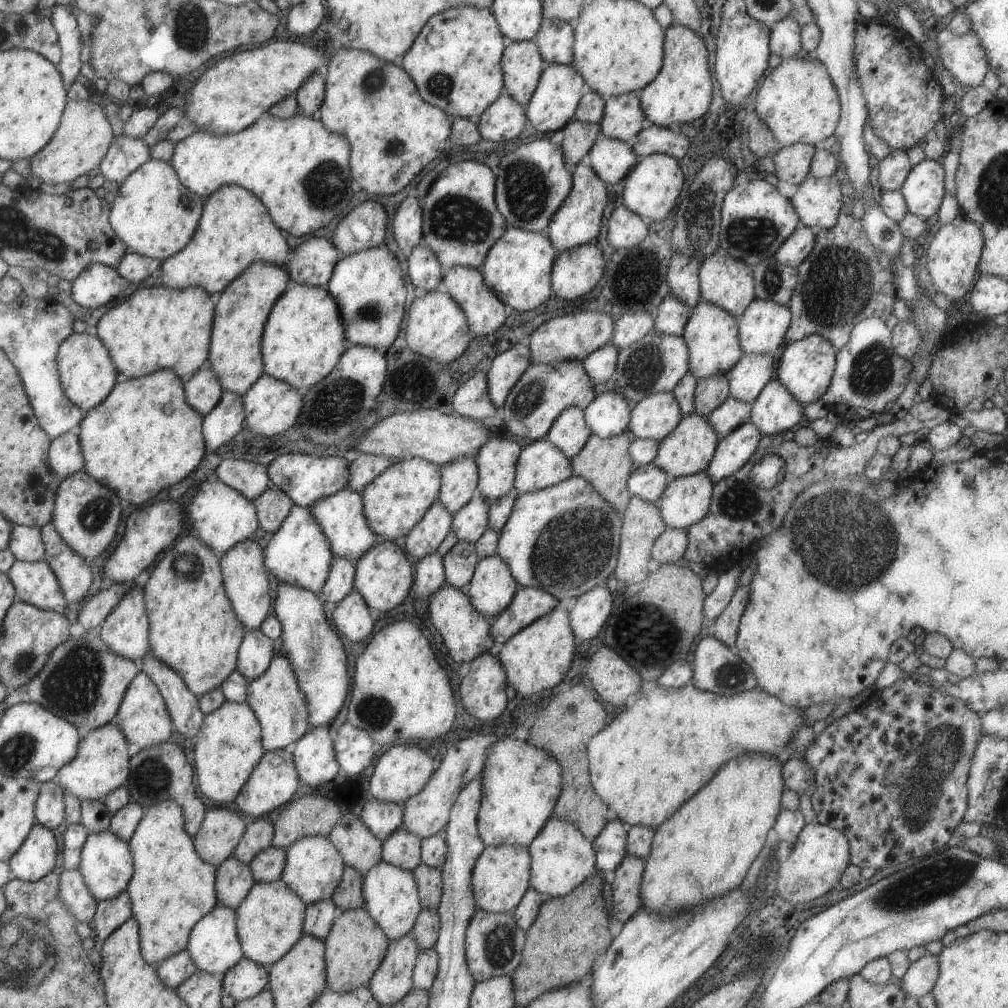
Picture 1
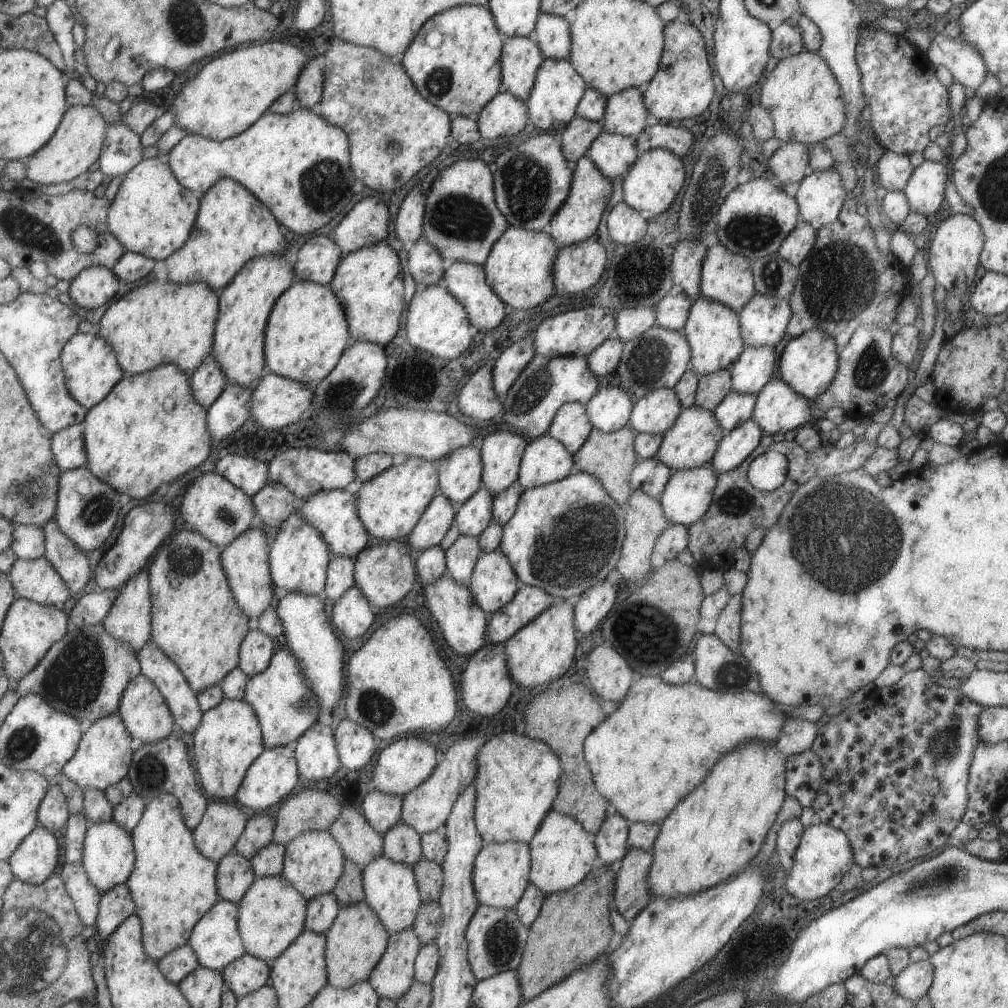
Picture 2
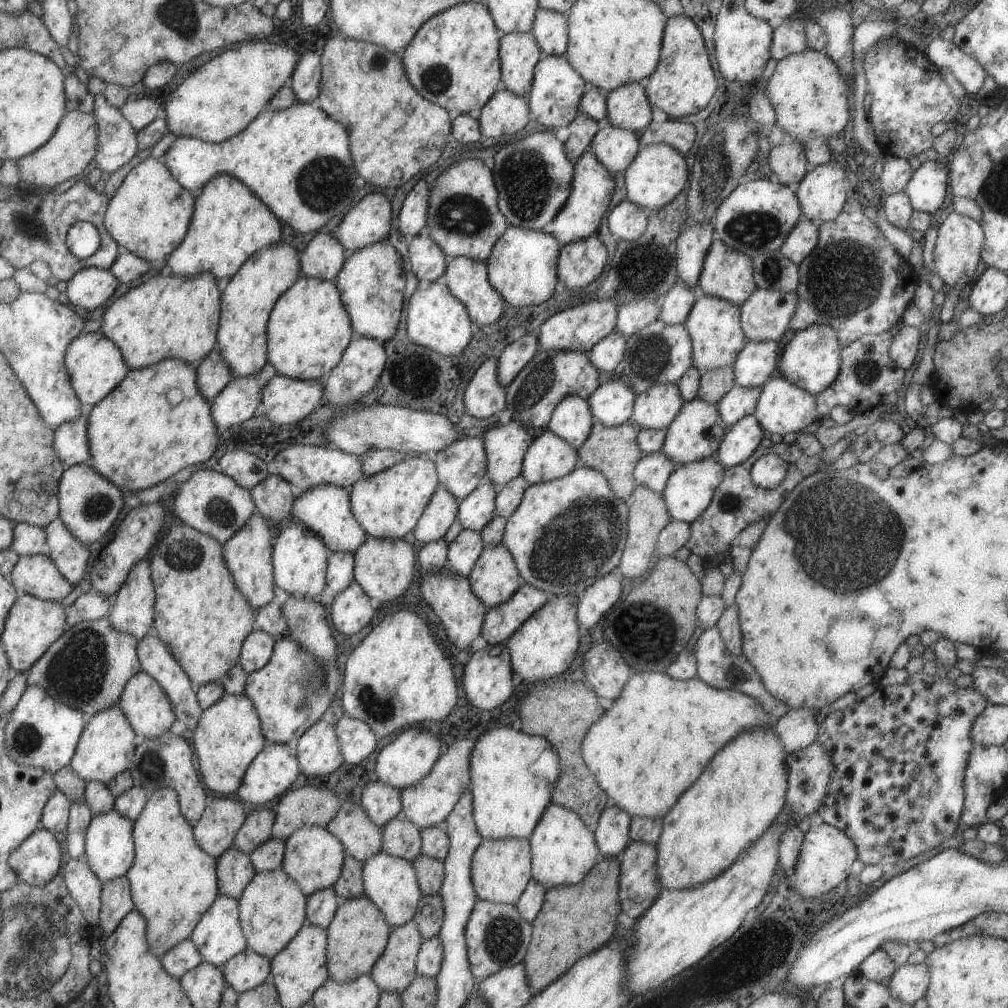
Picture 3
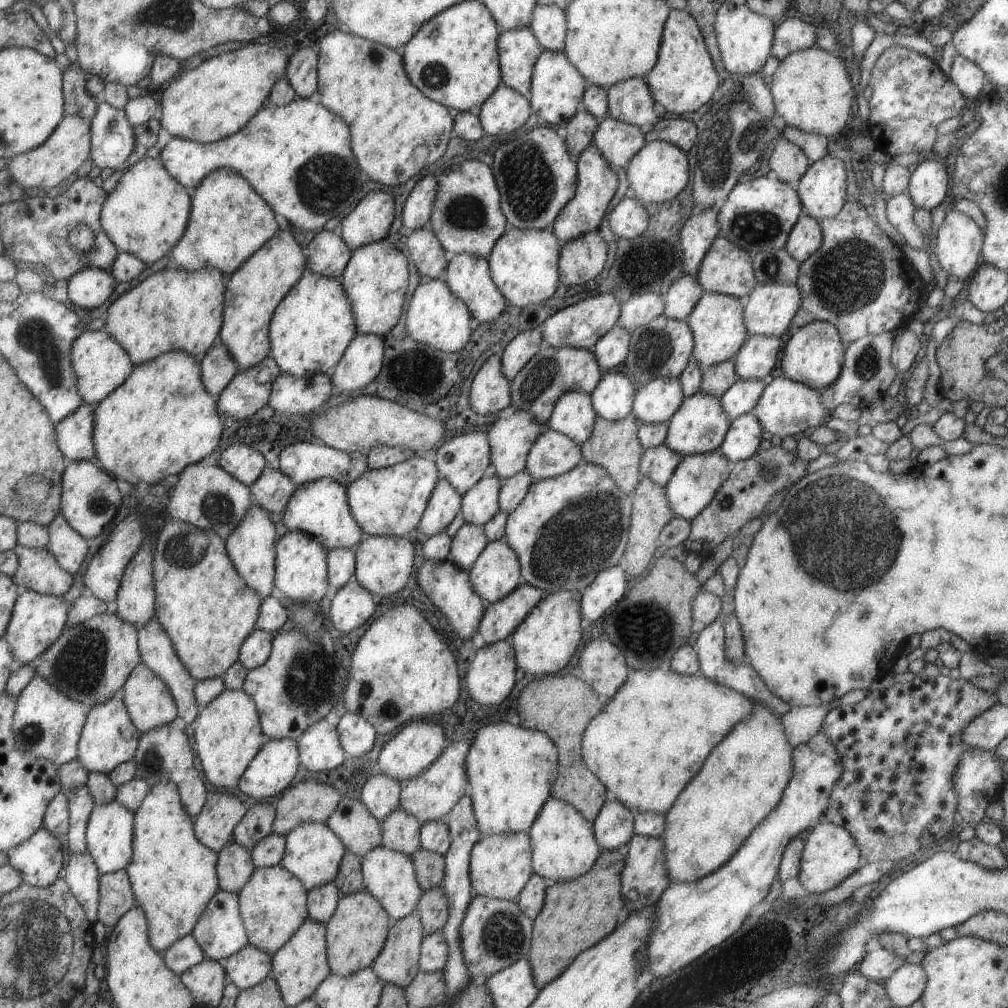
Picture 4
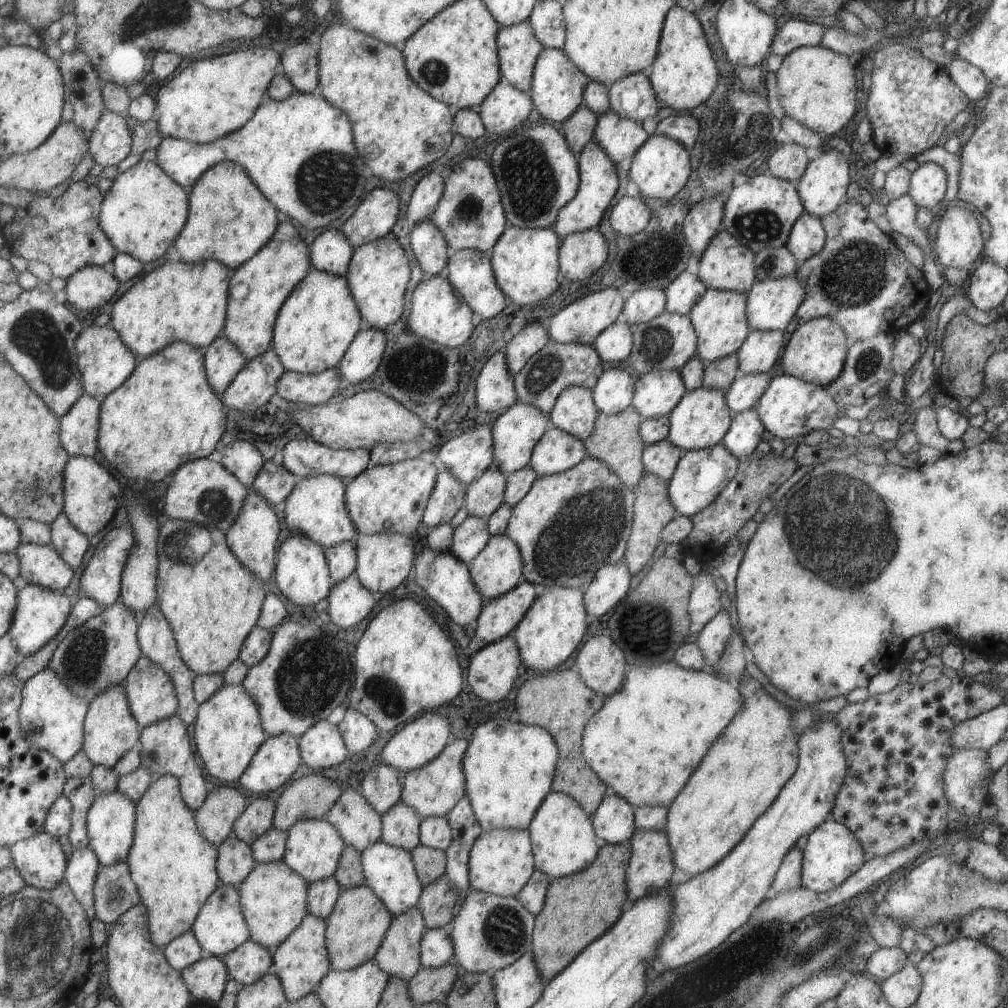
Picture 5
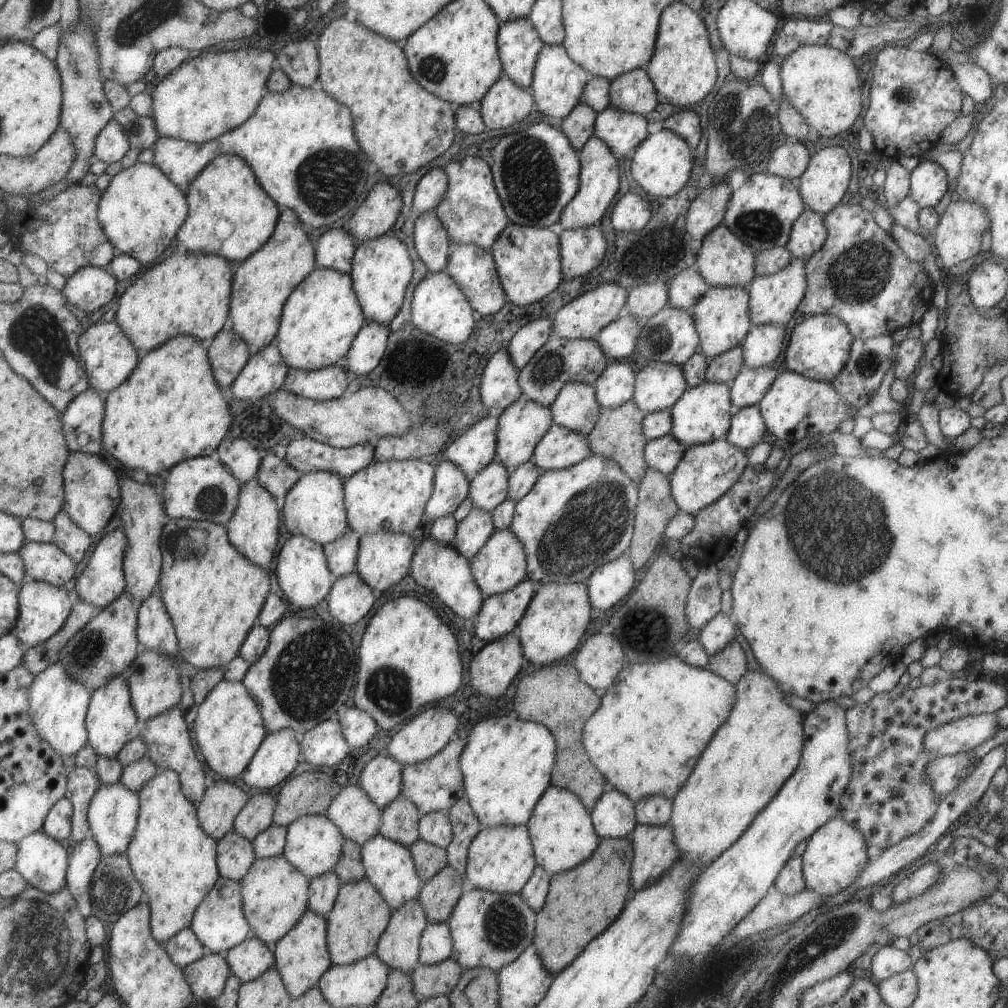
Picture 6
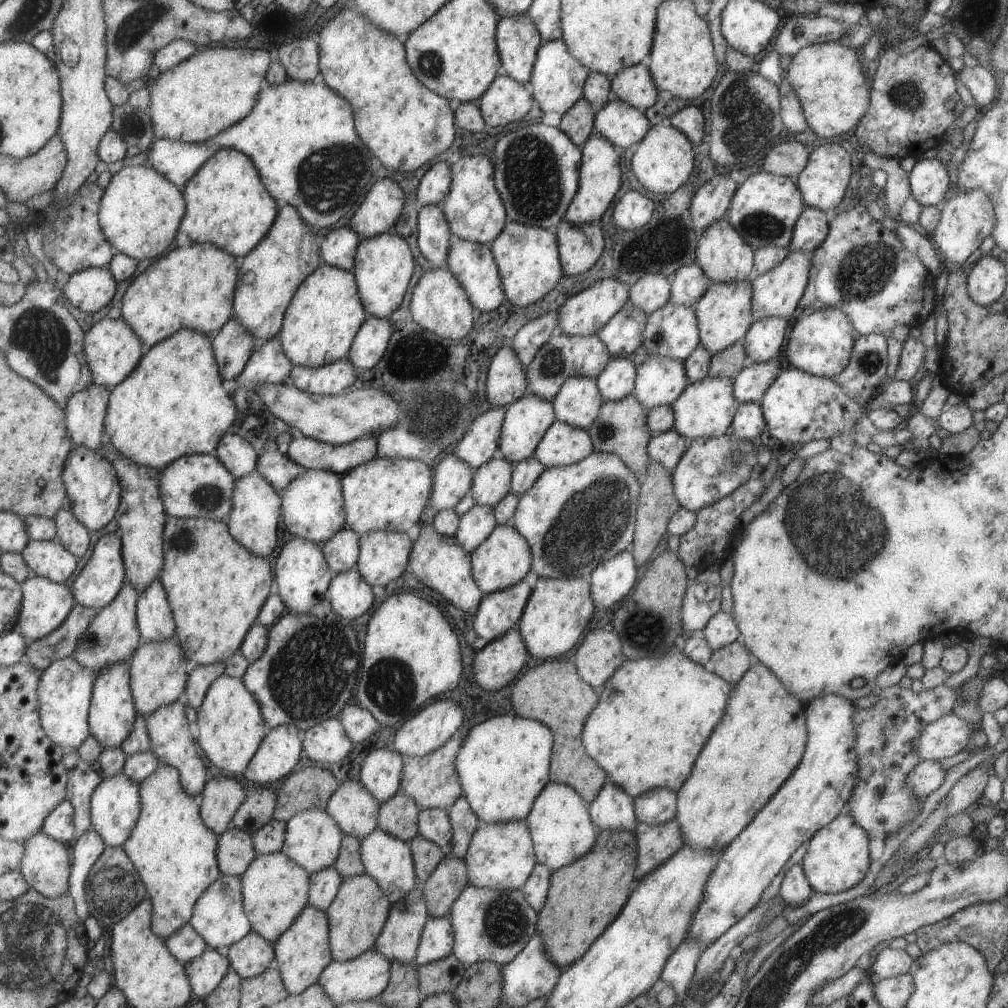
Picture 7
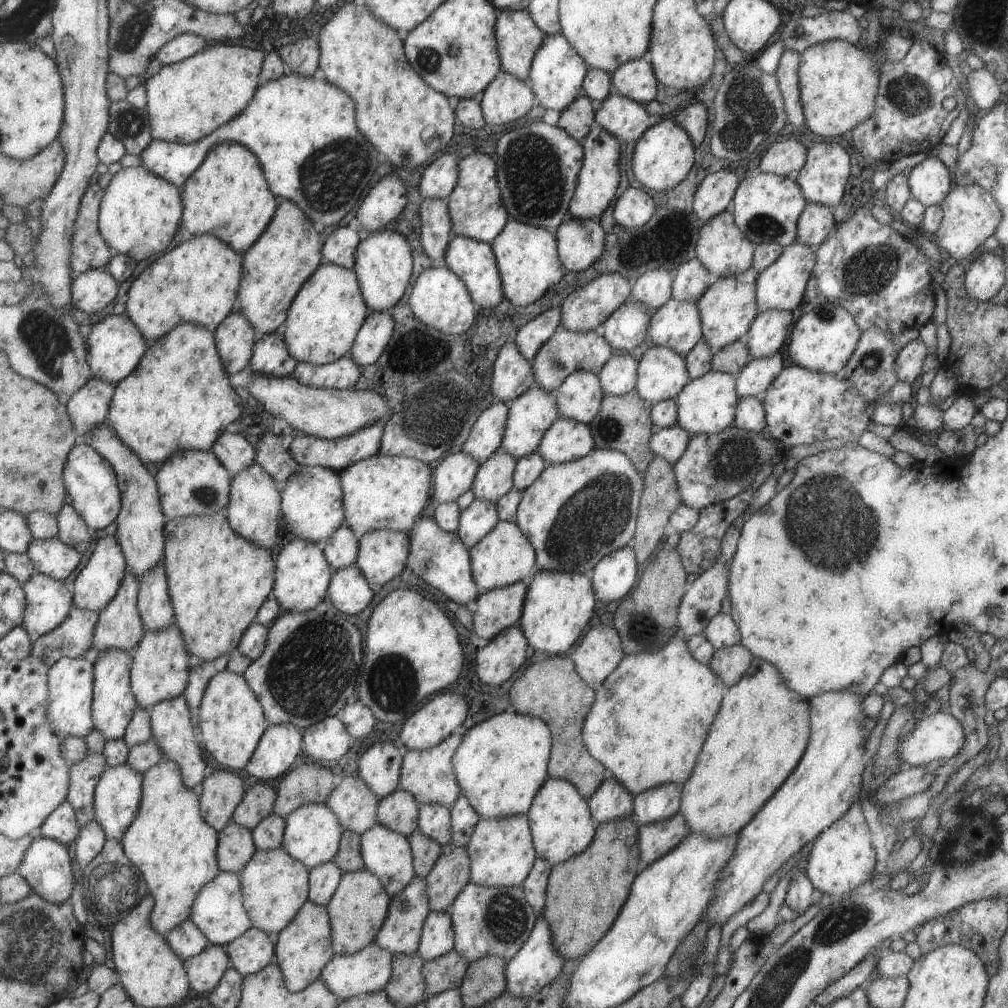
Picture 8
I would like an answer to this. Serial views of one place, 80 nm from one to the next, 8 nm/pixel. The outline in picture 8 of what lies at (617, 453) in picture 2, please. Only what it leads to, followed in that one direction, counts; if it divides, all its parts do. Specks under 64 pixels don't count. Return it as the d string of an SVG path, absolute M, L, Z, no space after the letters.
M635 387L624 395L615 396L605 393L602 396L597 414L587 424L592 432L594 447L622 452L631 461L635 470L643 475L654 455L648 443L655 430L650 417L652 405L638 395Z

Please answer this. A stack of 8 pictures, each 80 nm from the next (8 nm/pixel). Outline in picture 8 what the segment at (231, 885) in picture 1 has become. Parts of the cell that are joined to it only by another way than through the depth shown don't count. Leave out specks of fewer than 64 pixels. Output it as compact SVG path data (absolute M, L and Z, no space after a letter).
M231 819L217 834L216 861L219 870L238 873L256 851L250 830Z

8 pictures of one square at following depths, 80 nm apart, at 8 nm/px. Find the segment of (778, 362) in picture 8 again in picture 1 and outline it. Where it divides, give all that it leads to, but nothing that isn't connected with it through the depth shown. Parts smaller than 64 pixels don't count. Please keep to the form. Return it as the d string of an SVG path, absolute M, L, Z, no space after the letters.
M729 396L706 417L718 440L727 436L734 428L750 422L750 408L752 403Z

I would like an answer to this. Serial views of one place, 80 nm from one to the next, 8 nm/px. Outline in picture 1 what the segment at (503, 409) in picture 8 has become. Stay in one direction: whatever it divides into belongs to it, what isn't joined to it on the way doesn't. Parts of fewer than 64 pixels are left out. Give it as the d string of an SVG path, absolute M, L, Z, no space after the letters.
M460 456L438 466L440 489L437 500L453 514L476 493L479 480L475 456Z

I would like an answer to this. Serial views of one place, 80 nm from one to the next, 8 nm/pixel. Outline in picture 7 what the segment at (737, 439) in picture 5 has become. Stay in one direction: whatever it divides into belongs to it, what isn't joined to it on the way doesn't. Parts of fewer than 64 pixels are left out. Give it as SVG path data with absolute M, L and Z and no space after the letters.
M744 402L736 406L729 432L737 438L751 441L761 434L765 426L760 403Z

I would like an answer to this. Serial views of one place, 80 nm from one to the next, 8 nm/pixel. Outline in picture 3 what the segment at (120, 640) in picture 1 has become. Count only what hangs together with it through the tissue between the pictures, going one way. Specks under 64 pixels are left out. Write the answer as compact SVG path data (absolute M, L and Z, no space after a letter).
M143 557L126 574L107 618L113 628L132 634L138 641L145 633L153 631L154 598L150 562Z

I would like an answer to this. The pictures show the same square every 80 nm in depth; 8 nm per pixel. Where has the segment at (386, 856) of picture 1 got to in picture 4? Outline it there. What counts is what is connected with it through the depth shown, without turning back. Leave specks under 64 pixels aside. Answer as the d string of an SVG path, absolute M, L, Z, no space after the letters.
M401 808L390 812L381 821L381 845L409 855L420 847L420 822Z

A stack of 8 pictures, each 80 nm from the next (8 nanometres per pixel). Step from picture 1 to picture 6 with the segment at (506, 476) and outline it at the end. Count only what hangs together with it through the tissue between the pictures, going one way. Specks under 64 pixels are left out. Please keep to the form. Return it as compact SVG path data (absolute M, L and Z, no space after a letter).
M522 397L513 401L498 416L496 428L496 458L500 460L509 471L532 458L532 454L538 440L549 430L553 419L550 407L534 403L532 400Z

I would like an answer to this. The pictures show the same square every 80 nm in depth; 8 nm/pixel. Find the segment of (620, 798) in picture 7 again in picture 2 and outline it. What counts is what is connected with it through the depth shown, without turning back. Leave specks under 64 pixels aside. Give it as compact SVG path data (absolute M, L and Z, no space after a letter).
M615 812L601 821L593 841L597 853L597 862L610 866L614 860L621 860L629 848L626 846L629 822Z

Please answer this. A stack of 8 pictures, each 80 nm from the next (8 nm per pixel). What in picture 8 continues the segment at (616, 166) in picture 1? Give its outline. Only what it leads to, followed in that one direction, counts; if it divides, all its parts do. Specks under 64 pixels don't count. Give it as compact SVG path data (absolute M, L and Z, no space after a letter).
M611 91L607 98L595 104L594 122L613 135L615 140L619 142L635 142L647 127L655 123L645 111L644 105L614 91Z

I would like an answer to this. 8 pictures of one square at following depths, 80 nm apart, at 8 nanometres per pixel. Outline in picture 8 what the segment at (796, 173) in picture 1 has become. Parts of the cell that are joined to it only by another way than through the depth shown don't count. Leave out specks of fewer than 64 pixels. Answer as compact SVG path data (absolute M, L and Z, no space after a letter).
M792 136L787 140L774 142L767 148L756 168L759 173L793 177L805 164L806 156L806 148L798 138Z

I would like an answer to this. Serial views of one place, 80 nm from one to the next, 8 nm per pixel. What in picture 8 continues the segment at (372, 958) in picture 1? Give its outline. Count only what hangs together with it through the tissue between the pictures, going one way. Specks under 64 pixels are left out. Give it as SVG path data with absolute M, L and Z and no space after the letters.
M365 867L356 871L344 872L335 892L326 904L331 929L332 949L335 955L348 955L359 952L373 942L388 911L390 896L385 892L379 879Z

